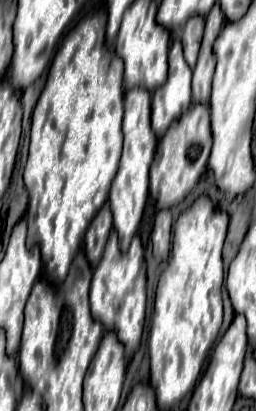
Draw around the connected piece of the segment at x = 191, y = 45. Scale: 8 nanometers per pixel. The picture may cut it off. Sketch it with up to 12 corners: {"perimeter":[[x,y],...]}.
{"perimeter":[[191,16],[183,28],[183,56],[193,68],[203,36],[203,18]]}

